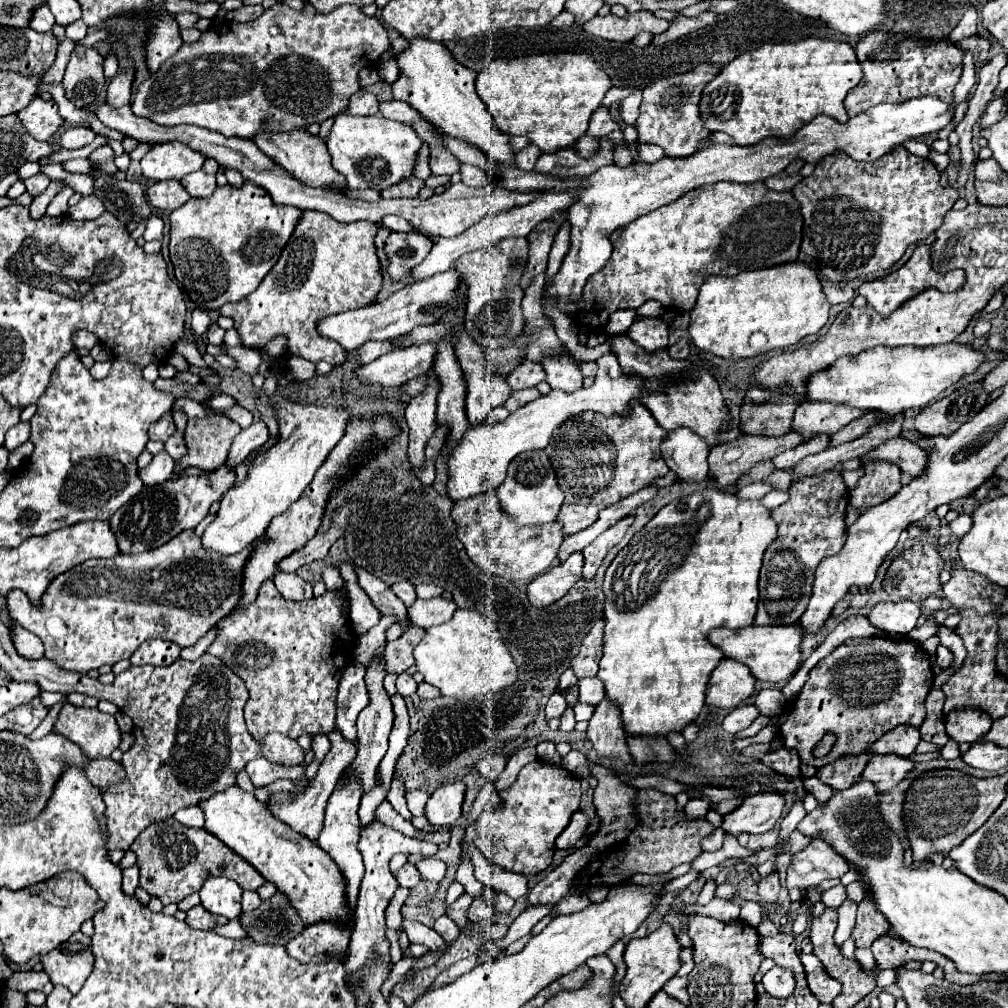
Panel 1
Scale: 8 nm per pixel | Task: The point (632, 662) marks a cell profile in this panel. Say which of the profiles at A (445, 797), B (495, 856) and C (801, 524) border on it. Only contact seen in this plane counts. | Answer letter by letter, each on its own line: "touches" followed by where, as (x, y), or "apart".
A: apart
B: apart
C: touches (772, 543)

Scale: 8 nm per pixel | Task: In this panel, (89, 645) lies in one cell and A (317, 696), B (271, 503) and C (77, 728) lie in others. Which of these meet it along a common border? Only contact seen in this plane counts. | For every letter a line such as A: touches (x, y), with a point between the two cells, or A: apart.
A: touches (225, 616)
B: touches (222, 553)
C: apart

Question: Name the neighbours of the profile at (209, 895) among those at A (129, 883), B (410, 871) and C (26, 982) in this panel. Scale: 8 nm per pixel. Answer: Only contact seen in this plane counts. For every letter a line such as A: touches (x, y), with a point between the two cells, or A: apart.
A: apart
B: apart
C: apart

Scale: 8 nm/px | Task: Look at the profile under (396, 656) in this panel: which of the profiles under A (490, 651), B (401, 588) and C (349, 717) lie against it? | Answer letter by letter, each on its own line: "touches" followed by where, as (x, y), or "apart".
A: touches (415, 646)
B: apart
C: apart

